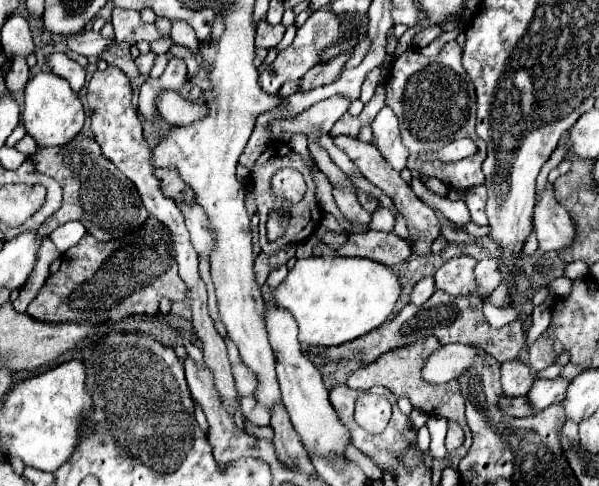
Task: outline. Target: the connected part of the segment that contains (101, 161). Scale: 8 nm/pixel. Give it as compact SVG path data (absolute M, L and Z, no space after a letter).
M78 134L66 146L38 148L34 152L34 156L30 156L30 160L34 162L34 168L40 174L46 174L46 176L54 178L56 182L60 182L60 186L64 190L62 208L52 216L52 220L56 224L40 226L42 234L50 234L54 228L58 228L70 220L78 220L86 226L86 230L94 238L106 242L106 240L118 238L120 228L126 228L126 230L138 228L148 218L148 212L146 212L134 184L126 176L122 176L122 172L118 172L118 168L114 168L114 164L110 160L104 158L96 140L92 140L84 134Z

